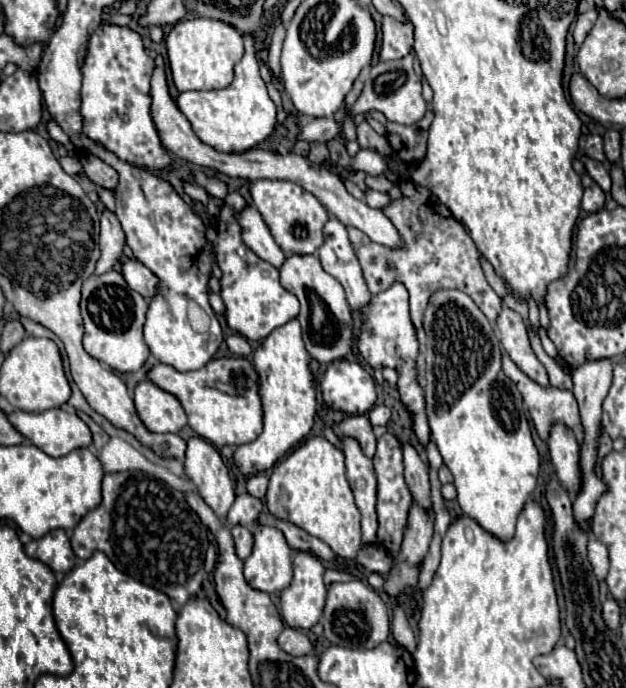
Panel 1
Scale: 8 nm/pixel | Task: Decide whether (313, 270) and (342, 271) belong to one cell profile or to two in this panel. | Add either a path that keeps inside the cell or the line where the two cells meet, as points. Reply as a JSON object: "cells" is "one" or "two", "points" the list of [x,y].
{"cells":"two","points":[[318,254],[323,269],[341,283],[350,308],[356,316]]}

